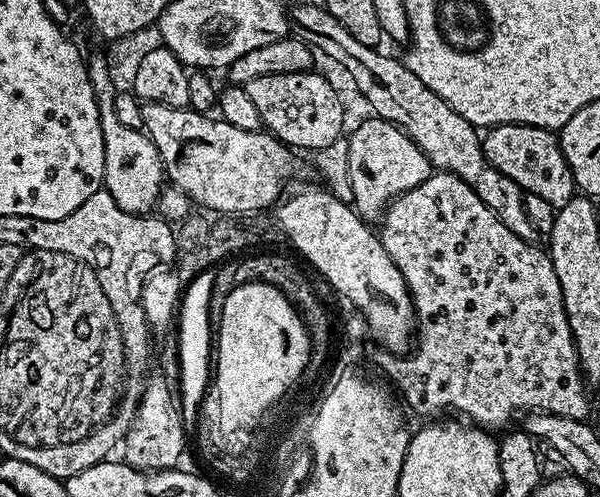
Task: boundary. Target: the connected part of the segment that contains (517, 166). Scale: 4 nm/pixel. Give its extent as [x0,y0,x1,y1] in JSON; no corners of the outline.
[487,124,573,208]

